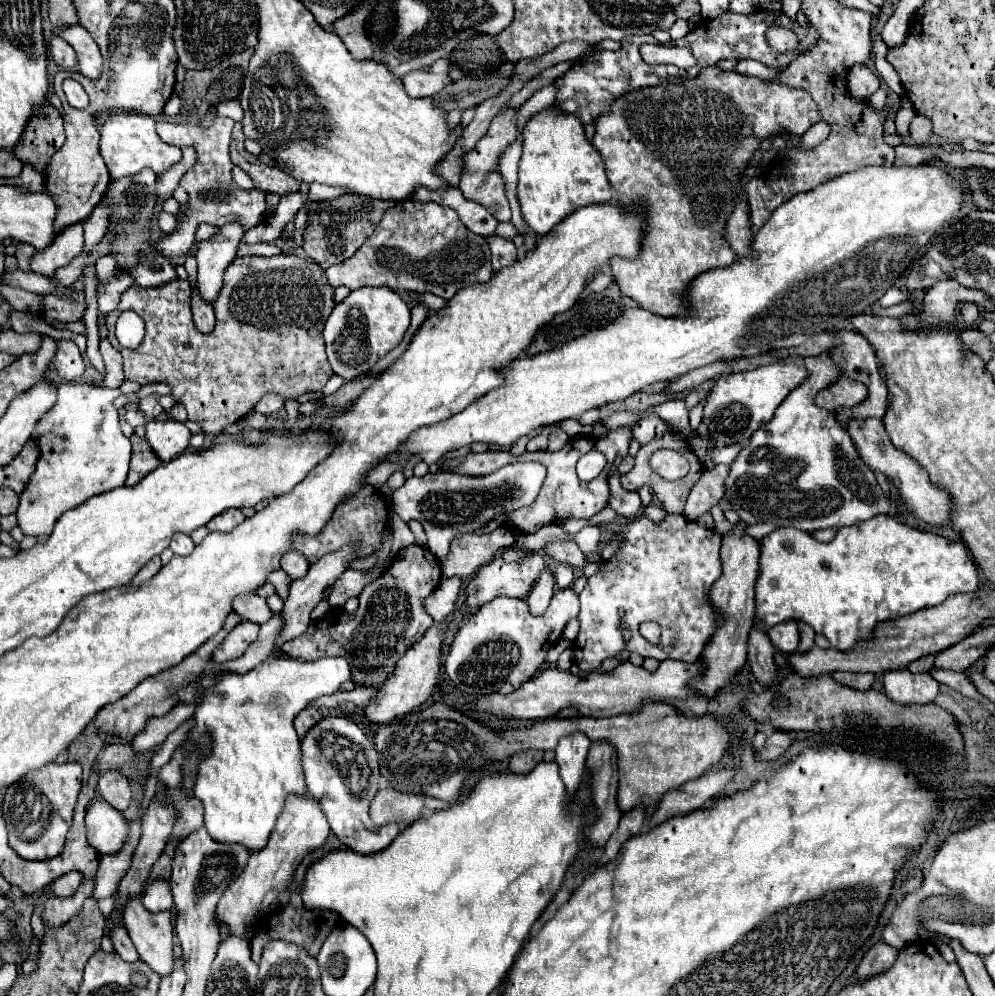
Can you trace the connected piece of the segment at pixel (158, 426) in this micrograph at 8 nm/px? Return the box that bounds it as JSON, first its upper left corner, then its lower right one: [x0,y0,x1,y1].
[145,420,191,462]

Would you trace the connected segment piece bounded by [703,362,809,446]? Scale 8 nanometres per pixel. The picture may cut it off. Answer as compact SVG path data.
M769 364L747 372L733 372L723 374L711 388L709 396L705 398L703 406L703 424L711 424L711 440L717 442L717 446L727 444L747 444L751 434L767 424L775 410L781 406L781 402L787 398L787 394L797 388L809 370L799 364Z

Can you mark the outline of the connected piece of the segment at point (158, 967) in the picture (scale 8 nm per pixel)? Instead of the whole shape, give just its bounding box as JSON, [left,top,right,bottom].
[121,896,175,976]

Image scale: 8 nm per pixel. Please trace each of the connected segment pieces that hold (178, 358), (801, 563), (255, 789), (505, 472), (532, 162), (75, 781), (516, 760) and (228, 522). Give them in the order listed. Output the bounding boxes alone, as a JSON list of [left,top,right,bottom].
[[107,254,333,436],[755,516,979,652],[157,656,353,850],[393,462,545,562],[517,106,613,234],[3,762,81,858],[509,750,543,772],[207,508,245,532]]

